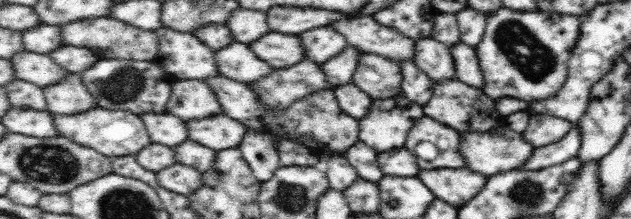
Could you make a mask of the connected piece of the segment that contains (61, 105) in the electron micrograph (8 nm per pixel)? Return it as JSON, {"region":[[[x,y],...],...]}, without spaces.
{"region":[[[78,74],[66,75],[62,81],[42,88],[47,110],[52,114],[77,114],[96,108],[96,100],[86,92]]]}

